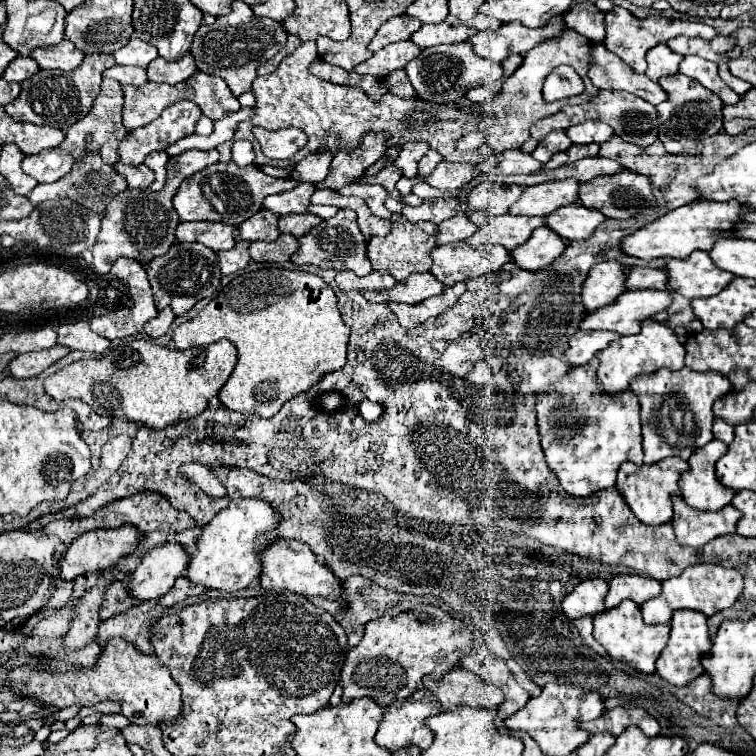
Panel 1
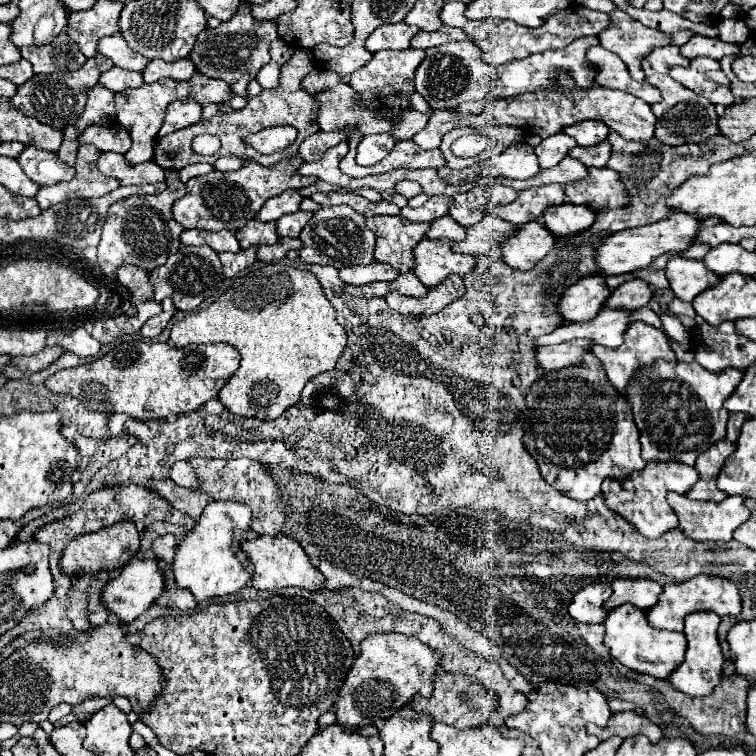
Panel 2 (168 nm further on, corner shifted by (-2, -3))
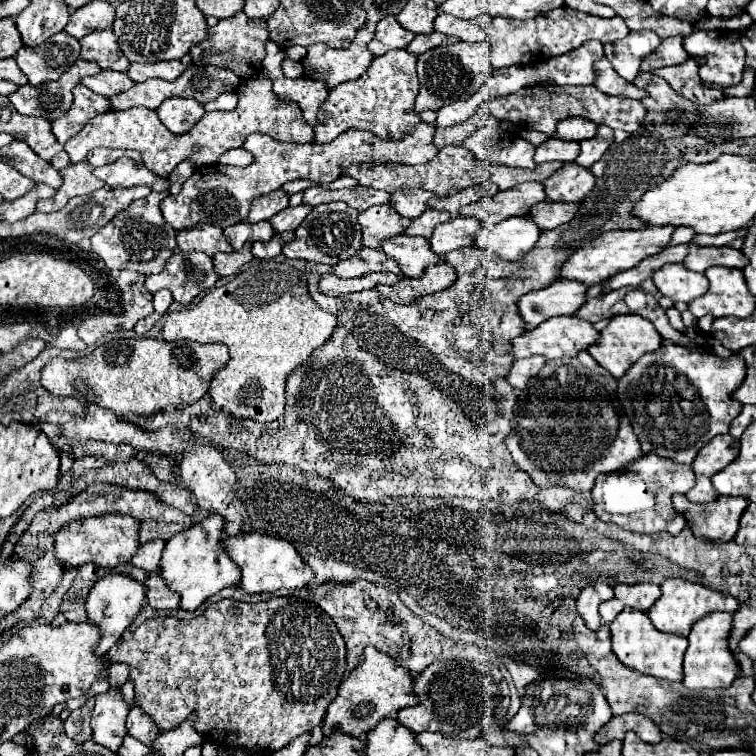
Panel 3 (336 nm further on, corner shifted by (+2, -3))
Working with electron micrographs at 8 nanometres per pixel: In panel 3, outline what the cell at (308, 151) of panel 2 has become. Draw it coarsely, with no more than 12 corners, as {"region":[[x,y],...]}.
{"region":[[416,55],[374,57],[330,89],[314,143],[346,129],[400,139],[420,117]]}

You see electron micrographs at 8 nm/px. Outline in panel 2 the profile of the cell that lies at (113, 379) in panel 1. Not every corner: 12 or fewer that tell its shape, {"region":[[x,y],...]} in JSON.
{"region":[[130,341],[52,393],[150,421],[216,399],[240,353]]}

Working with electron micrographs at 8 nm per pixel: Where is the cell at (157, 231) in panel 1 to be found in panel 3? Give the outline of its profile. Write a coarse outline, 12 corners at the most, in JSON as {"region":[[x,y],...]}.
{"region":[[168,191],[138,199],[91,237],[108,269],[162,271],[176,231]]}

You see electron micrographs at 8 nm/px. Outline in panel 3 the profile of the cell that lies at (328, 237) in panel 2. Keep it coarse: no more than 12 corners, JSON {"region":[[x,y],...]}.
{"region":[[314,207],[282,247],[336,265],[362,247],[358,211]]}

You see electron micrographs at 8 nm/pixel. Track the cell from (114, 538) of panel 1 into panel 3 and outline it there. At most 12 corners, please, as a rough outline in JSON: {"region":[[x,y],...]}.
{"region":[[104,513],[64,525],[62,565],[114,569],[132,559],[140,523]]}

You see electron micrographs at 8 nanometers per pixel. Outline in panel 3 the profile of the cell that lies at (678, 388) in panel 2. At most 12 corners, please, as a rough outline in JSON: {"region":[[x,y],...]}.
{"region":[[662,339],[618,381],[644,453],[692,465],[744,357]]}

